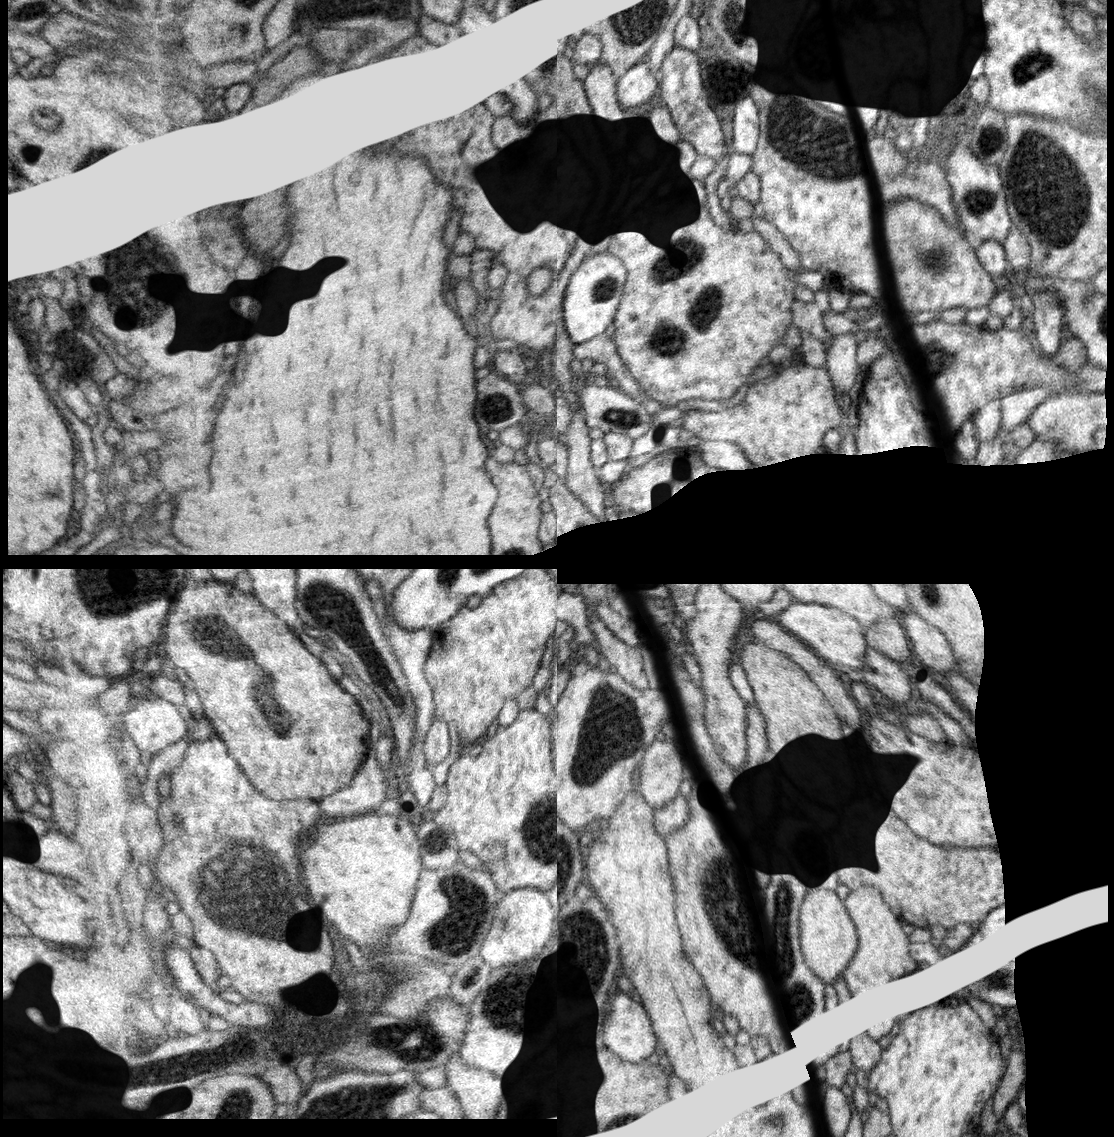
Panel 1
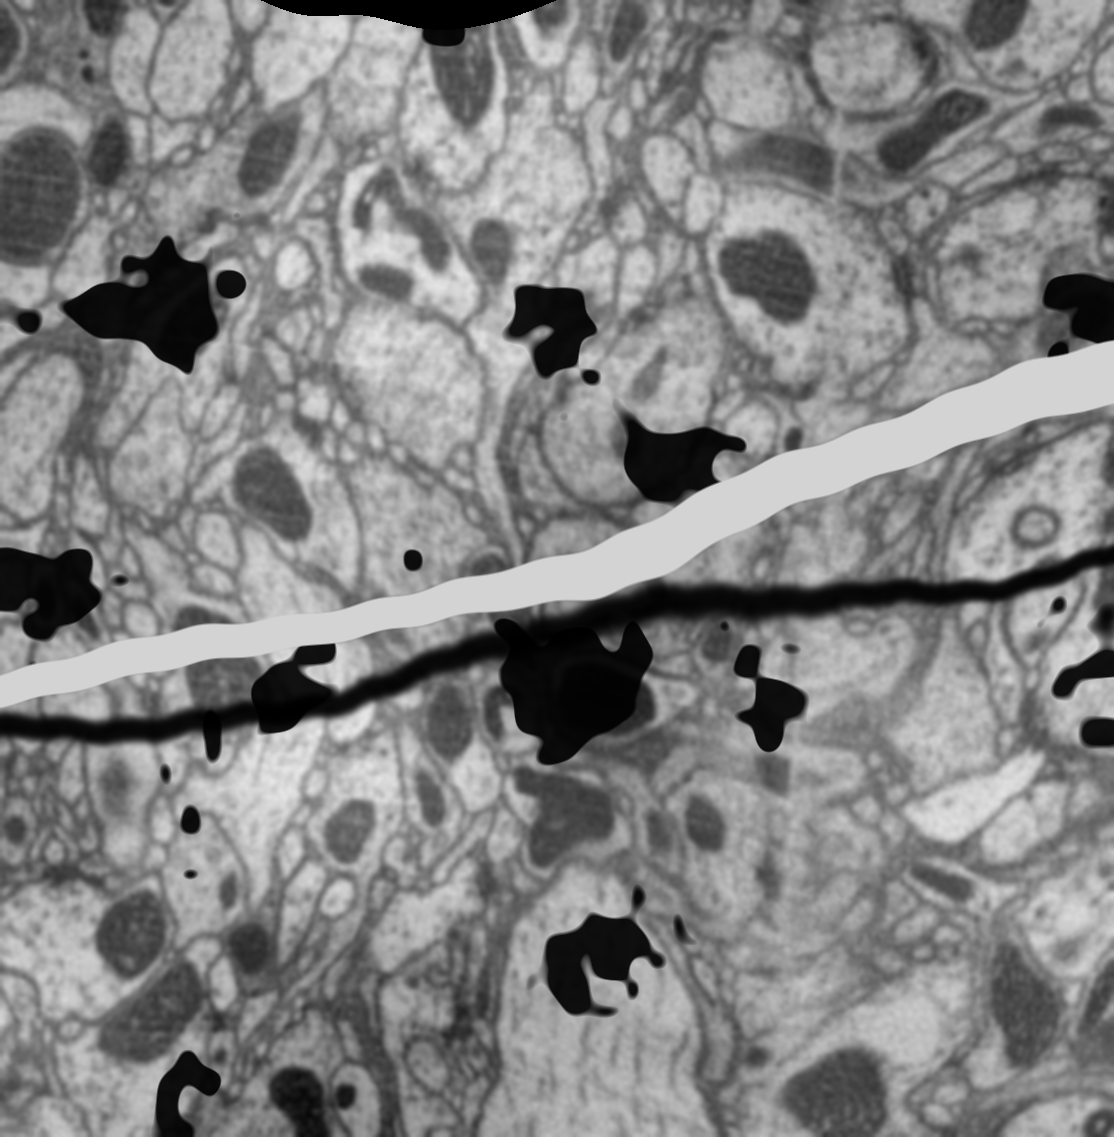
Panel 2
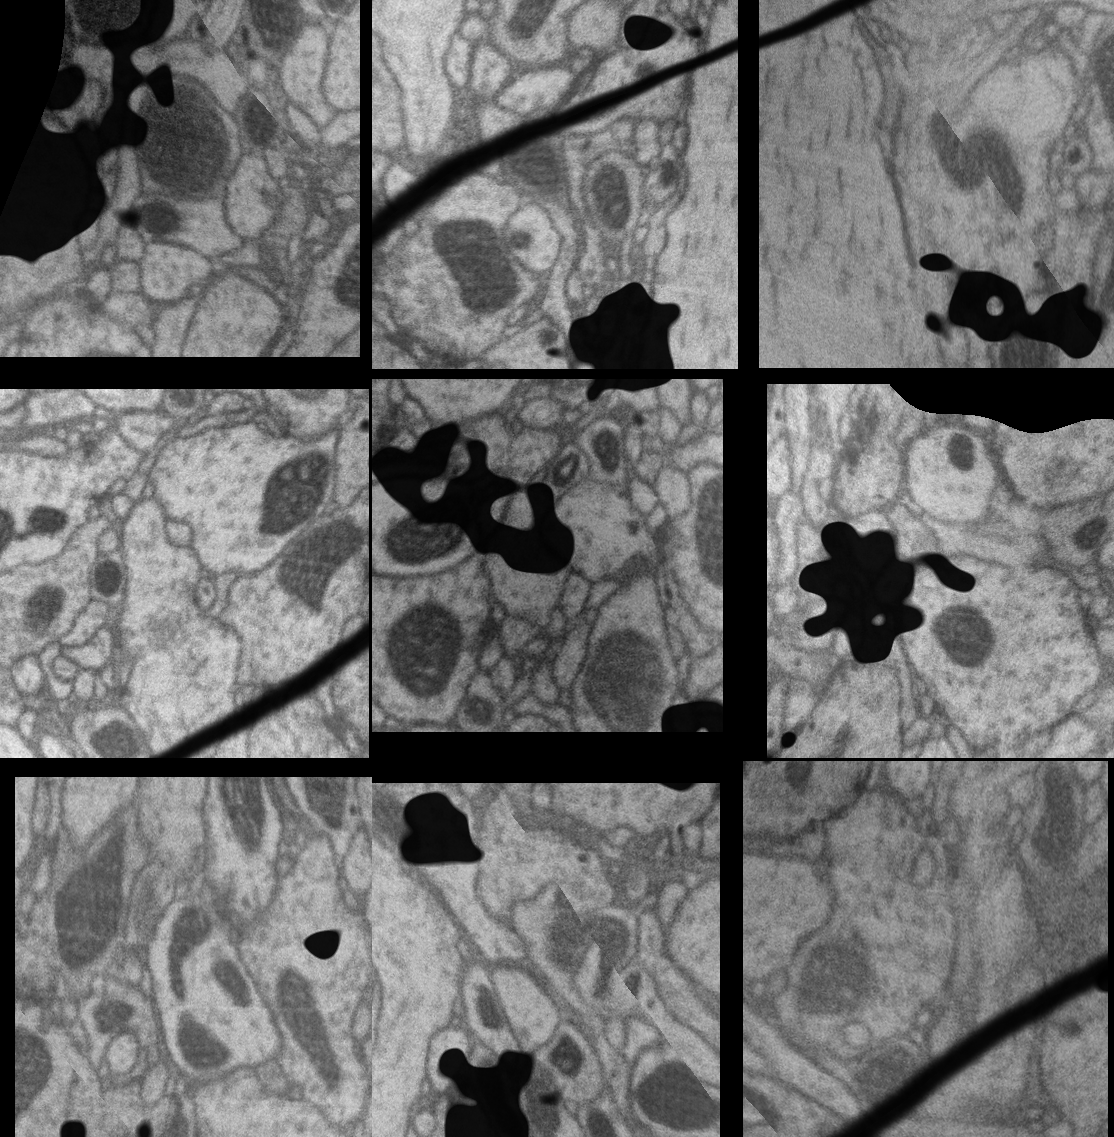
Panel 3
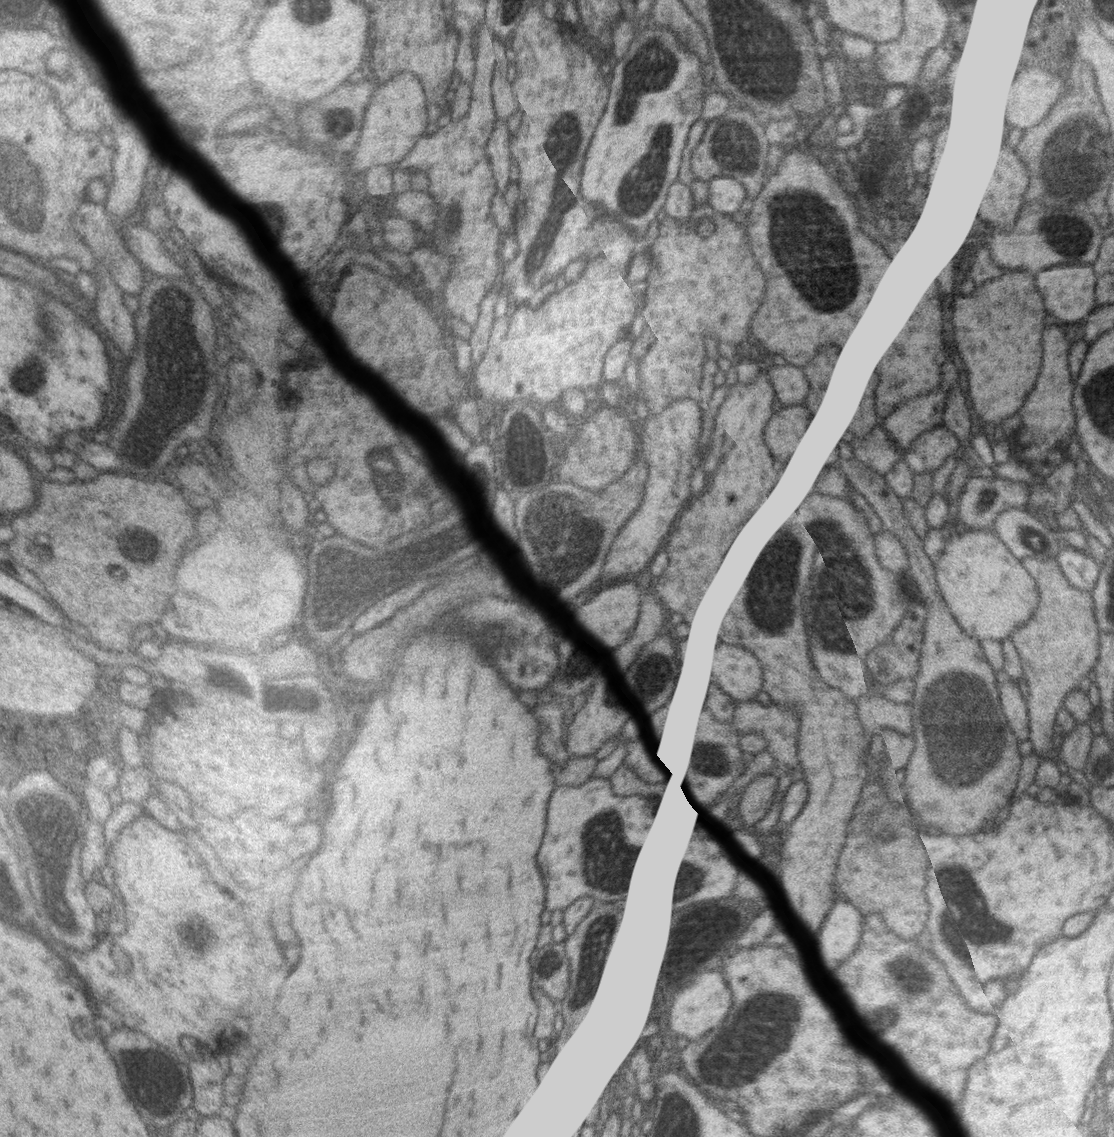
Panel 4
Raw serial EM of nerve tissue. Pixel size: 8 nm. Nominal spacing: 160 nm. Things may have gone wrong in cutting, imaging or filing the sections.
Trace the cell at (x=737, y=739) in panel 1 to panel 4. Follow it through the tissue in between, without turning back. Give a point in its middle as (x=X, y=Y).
(x=942, y=443)

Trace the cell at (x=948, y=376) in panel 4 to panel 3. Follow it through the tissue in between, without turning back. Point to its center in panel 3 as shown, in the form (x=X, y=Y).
(x=672, y=391)

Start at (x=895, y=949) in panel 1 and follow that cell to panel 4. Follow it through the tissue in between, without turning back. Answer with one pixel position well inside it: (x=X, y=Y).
(x=1065, y=640)

